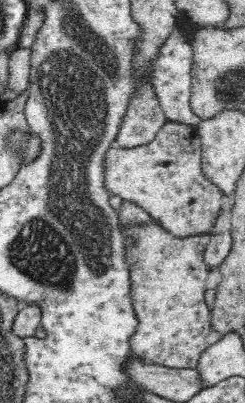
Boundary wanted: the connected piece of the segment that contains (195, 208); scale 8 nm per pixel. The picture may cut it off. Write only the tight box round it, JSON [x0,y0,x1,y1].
[101,119,225,237]

